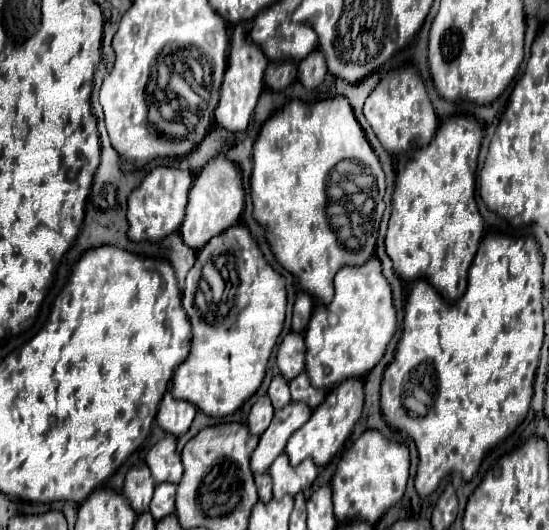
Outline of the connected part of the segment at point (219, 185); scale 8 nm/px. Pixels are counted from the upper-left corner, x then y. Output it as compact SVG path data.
M219 156L219 160L211 160L211 164L207 164L207 168L203 168L203 172L195 176L195 182L189 190L187 214L179 230L183 242L199 252L213 236L225 232L227 228L239 222L243 206L245 206L245 192L241 186L241 174L235 168L235 164L223 160L223 156Z

